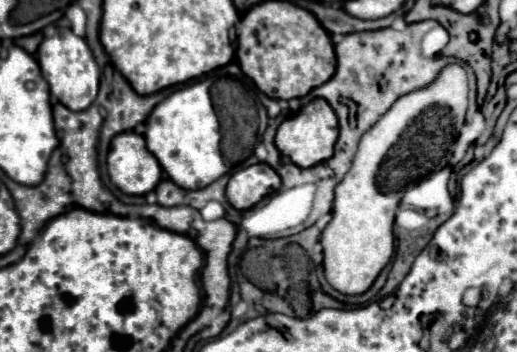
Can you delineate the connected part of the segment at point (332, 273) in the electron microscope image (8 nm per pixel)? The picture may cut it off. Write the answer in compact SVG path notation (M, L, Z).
M460 65L442 69L434 85L400 97L390 111L368 129L358 145L350 171L336 187L332 221L322 231L326 281L344 295L370 289L394 255L394 213L404 191L448 165L452 145L468 109L468 79Z

